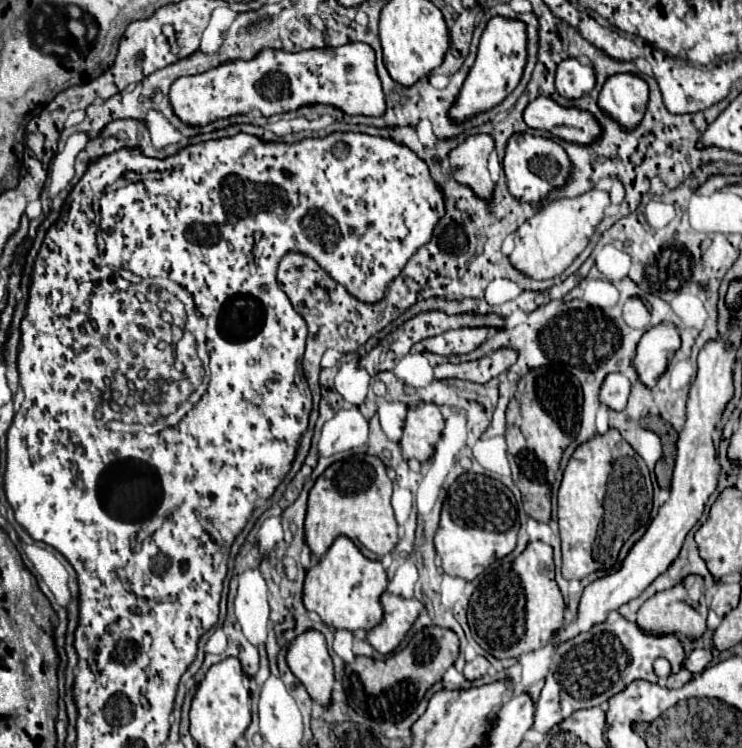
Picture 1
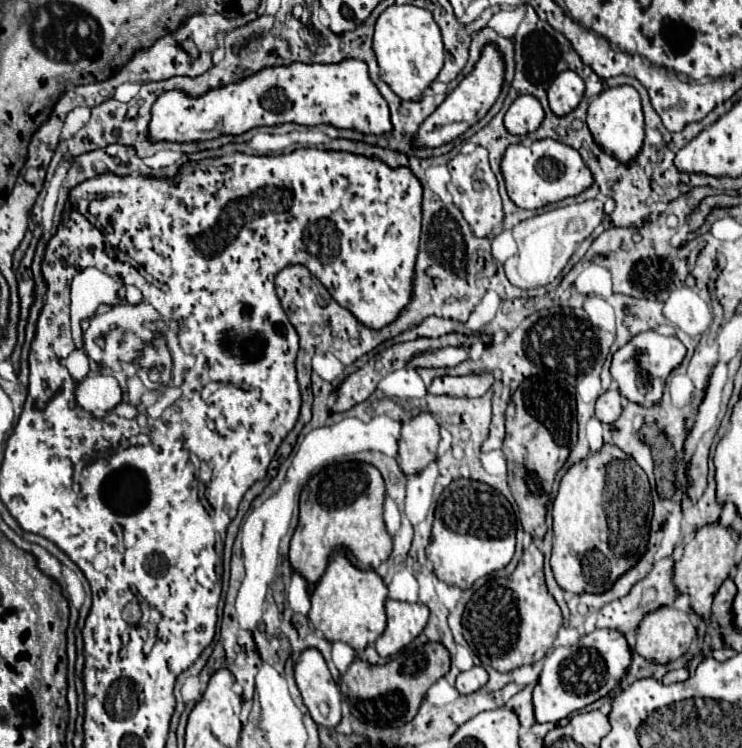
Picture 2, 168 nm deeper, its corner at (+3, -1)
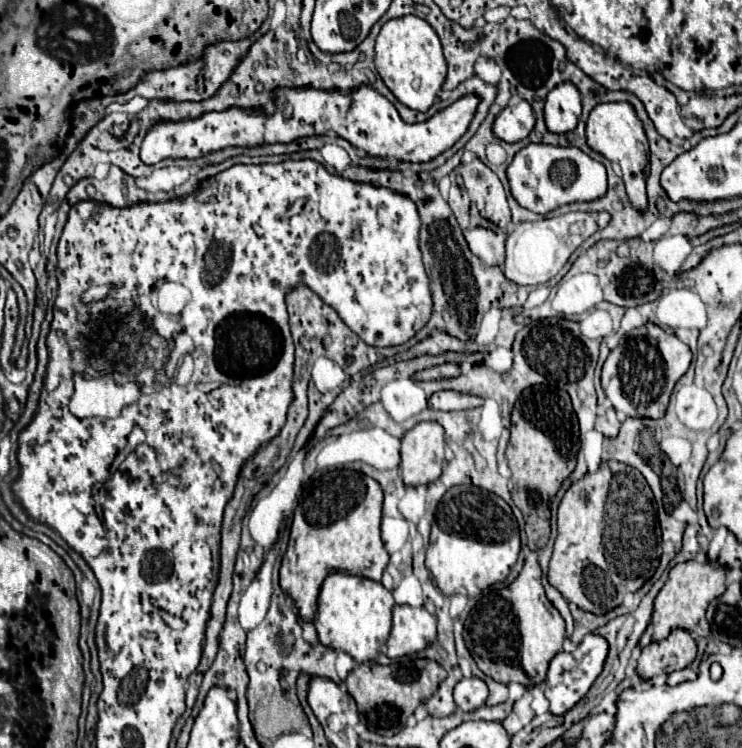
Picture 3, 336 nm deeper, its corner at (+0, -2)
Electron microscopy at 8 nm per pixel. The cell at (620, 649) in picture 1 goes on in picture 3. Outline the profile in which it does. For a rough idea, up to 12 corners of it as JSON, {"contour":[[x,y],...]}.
{"contour":[[588,634],[558,652],[544,694],[562,716],[598,678],[608,644]]}

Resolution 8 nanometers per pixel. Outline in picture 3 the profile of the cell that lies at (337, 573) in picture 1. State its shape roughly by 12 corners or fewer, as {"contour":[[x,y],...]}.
{"contour":[[334,572],[320,588],[318,640],[370,662],[394,604],[380,582]]}

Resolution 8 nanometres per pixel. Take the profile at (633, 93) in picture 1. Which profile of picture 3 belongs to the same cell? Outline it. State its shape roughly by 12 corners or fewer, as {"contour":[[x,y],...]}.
{"contour":[[628,102],[598,104],[586,142],[644,212],[648,138]]}

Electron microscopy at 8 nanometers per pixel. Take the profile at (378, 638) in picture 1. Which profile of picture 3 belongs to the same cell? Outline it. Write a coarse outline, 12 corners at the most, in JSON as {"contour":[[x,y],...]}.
{"contour":[[394,606],[388,658],[422,652],[436,642],[436,616]]}

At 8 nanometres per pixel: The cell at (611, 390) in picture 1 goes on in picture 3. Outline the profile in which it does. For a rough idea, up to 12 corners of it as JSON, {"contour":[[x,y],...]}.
{"contour":[[614,408],[596,420],[596,430],[606,438],[618,436],[620,420]]}

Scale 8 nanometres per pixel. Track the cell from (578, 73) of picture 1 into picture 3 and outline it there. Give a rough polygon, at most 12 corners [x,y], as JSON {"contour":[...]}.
{"contour":[[558,84],[544,120],[554,134],[572,132],[582,114],[580,92]]}

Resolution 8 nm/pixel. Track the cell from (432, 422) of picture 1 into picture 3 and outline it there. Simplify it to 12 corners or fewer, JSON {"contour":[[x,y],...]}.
{"contour":[[420,422],[402,438],[406,486],[442,474],[444,428]]}

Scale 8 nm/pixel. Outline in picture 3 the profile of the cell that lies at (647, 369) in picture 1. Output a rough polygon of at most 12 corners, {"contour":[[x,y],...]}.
{"contour":[[656,324],[630,330],[602,366],[626,418],[658,420],[692,360]]}

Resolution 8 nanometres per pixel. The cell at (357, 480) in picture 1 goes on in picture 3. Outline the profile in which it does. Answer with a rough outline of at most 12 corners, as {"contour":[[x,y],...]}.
{"contour":[[354,470],[304,486],[280,586],[314,622],[324,578],[380,582],[382,490]]}

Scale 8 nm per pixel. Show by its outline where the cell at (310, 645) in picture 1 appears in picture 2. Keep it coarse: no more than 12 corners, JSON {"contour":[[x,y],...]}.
{"contour":[[317,649],[295,681],[317,725],[341,721],[341,693]]}

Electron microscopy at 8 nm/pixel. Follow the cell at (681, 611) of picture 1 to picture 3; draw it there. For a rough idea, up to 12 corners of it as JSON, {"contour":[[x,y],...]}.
{"contour":[[674,628],[642,648],[642,680],[686,668],[696,658],[694,638]]}

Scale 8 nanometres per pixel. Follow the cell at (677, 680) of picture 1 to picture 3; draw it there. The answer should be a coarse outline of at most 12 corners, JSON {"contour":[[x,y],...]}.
{"contour":[[690,668],[668,674],[668,684],[695,680],[697,673]]}

